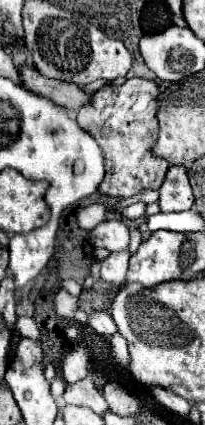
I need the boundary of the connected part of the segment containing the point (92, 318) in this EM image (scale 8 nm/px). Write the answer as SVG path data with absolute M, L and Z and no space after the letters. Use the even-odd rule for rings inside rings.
M92 312L92 314L88 314L88 326L96 334L114 334L116 332L116 324L114 324L114 320L112 320L112 316L108 312Z

